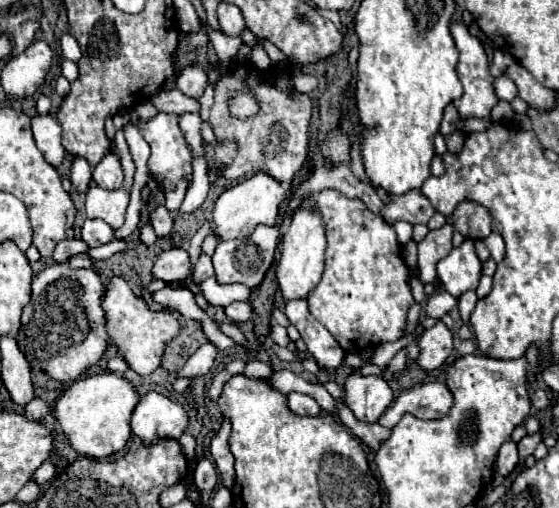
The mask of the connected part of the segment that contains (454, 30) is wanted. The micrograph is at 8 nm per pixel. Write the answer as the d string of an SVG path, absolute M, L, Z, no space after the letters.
M457 22L451 26L451 34L455 40L455 46L459 50L459 64L457 64L457 74L463 84L463 96L457 98L453 104L459 110L463 118L489 118L491 108L497 104L497 97L493 94L493 88L489 80L493 82L493 76L489 74L489 60L485 56L485 50L477 38L473 38L463 22Z

